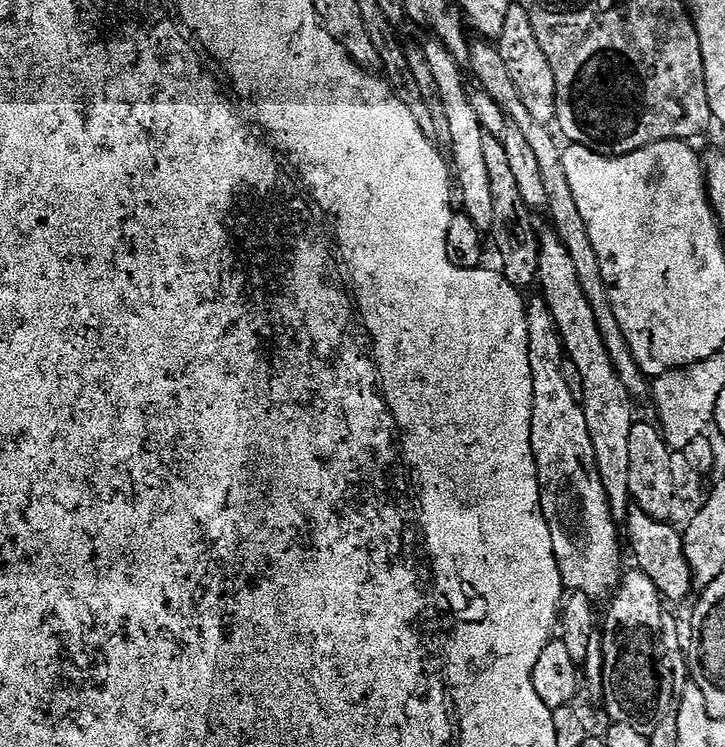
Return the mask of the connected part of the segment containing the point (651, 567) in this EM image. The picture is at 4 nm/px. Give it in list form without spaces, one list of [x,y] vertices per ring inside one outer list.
[[[632,506],[628,510],[626,521],[626,544],[632,547],[632,556],[636,559],[635,567],[654,582],[654,586],[660,591],[661,597],[672,604],[680,604],[691,592],[694,592],[692,571],[690,562],[686,562],[686,550],[684,549],[684,537],[681,529],[671,528],[668,522],[661,522],[650,518],[646,510]]]

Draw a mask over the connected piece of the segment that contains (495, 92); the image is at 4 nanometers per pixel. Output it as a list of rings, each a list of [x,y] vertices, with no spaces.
[[[476,38],[471,41],[468,50],[468,64],[470,72],[476,75],[479,87],[509,118],[511,127],[522,130],[526,137],[526,143],[530,145],[530,151],[536,155],[538,166],[542,173],[542,183],[546,190],[547,215],[552,215],[551,227],[558,234],[558,238],[564,246],[570,258],[574,261],[578,282],[582,285],[582,292],[586,294],[586,300],[590,302],[590,310],[594,310],[594,318],[598,322],[598,332],[602,334],[602,342],[606,342],[606,352],[610,354],[610,360],[614,362],[614,370],[626,386],[626,390],[633,398],[647,397],[650,392],[649,377],[644,375],[638,366],[630,346],[626,342],[626,334],[622,334],[622,326],[618,326],[618,318],[614,318],[612,303],[608,297],[606,278],[602,278],[602,266],[598,266],[598,254],[594,254],[594,246],[590,243],[590,234],[586,230],[586,222],[582,222],[582,213],[578,210],[578,202],[574,202],[574,194],[570,190],[570,181],[566,179],[566,166],[562,166],[562,144],[554,135],[553,129],[542,122],[534,122],[530,110],[522,102],[522,94],[518,94],[518,86],[514,86],[514,78],[510,78],[510,70],[506,70],[506,62],[502,62],[502,54],[495,43],[484,38]]]

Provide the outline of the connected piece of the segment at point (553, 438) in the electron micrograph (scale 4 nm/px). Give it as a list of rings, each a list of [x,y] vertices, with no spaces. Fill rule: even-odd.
[[[542,298],[529,299],[526,307],[528,349],[534,382],[532,449],[540,479],[540,509],[550,526],[550,538],[554,542],[554,554],[558,570],[564,579],[565,589],[581,592],[593,598],[604,595],[607,597],[622,583],[622,571],[620,572],[622,532],[621,529],[620,532],[616,529],[619,528],[618,521],[612,517],[612,507],[606,498],[606,486],[602,486],[602,478],[598,474],[598,462],[594,458],[594,442],[590,442],[590,430],[586,430],[584,405],[570,390],[570,386],[566,386],[566,378],[562,378],[562,362],[566,359],[566,353],[564,344],[560,341],[560,333],[556,330],[554,314],[550,314],[550,306]]]

